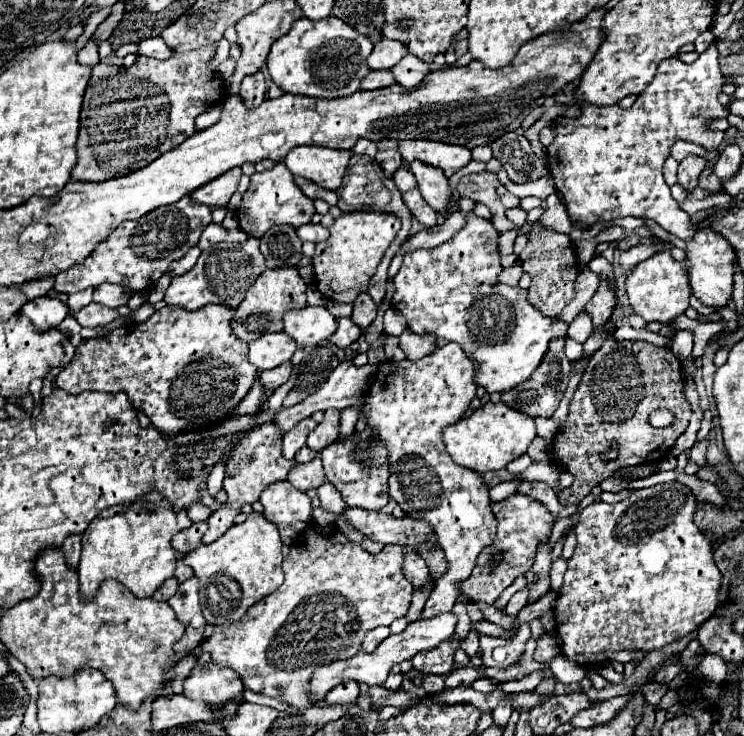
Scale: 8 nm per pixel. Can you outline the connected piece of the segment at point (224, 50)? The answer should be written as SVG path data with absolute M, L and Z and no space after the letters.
M223 37L219 41L219 47L216 50L214 59L210 62L210 71L216 71L218 65L220 65L222 61L225 61L229 57L229 52L230 52L230 44Z

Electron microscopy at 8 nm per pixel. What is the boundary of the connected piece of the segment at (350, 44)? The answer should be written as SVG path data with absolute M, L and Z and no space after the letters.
M326 17L310 21L298 19L292 29L276 41L268 53L268 71L272 81L284 91L306 97L346 97L360 89L360 81L372 71L366 65L366 57L372 51L372 41L356 33L342 19Z

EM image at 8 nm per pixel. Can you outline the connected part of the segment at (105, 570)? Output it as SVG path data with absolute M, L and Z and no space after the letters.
M152 491L130 507L110 507L98 513L82 535L82 557L78 565L80 599L92 601L106 579L122 581L136 597L152 597L156 589L174 575L176 557L170 539L180 529L190 527L186 511L172 511L158 491Z

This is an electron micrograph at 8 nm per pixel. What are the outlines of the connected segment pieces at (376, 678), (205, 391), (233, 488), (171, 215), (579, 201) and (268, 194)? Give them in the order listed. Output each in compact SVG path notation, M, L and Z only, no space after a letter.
M442 613L440 617L434 617L434 619L418 619L418 621L412 621L408 623L408 627L398 633L398 635L390 635L386 637L374 653L358 653L354 655L352 659L346 659L346 661L334 661L330 665L322 665L316 669L314 677L312 677L312 683L310 683L310 693L314 695L314 701L320 701L326 697L326 693L330 689L334 689L338 683L346 681L346 679L354 679L354 681L360 681L360 683L366 683L366 685L382 685L390 673L390 667L394 663L400 663L404 659L412 659L418 651L426 651L426 649L432 649L436 647L438 643L450 639L454 635L454 627L456 627L456 615L454 613Z
M166 305L156 311L146 323L124 325L106 333L104 337L82 341L76 347L74 359L56 375L56 387L72 395L82 391L124 391L128 393L132 405L136 409L142 409L152 425L156 425L156 429L160 429L166 437L188 431L192 427L206 427L210 423L216 423L218 419L228 417L258 377L258 369L252 367L246 357L248 343L238 339L230 327L232 317L234 309L226 305L204 305L196 311Z
M262 423L260 427L252 429L252 433L248 433L234 449L228 465L226 465L226 477L224 477L224 491L228 493L228 501L224 503L222 509L214 511L210 515L210 529L204 533L202 543L212 543L216 541L228 527L234 525L234 517L240 513L240 507L244 503L254 503L258 501L260 493L276 483L276 481L284 481L288 471L294 467L294 461L288 461L282 457L282 435L278 433L278 429L272 423Z
M182 197L172 205L154 209L136 221L124 221L80 265L58 273L54 289L70 295L102 283L114 283L136 293L146 291L170 269L172 261L182 259L188 249L198 243L210 221L210 207L194 203L190 197Z
M712 41L694 63L676 61L676 57L664 59L652 83L630 109L582 105L580 117L558 125L556 139L548 147L548 167L570 217L580 227L590 227L600 221L598 215L608 215L608 219L646 215L662 229L688 241L694 235L690 215L670 195L670 187L662 177L662 163L678 139L704 145L708 151L722 145L722 131L704 127L710 119L728 117L728 111L718 101L722 85L718 49Z
M280 161L272 169L254 173L250 177L250 187L242 197L242 205L236 211L240 229L246 231L250 237L262 237L272 225L294 225L300 227L304 223L310 223L310 217L314 215L312 199L308 199L300 187L294 183L294 175L288 171L288 167Z

